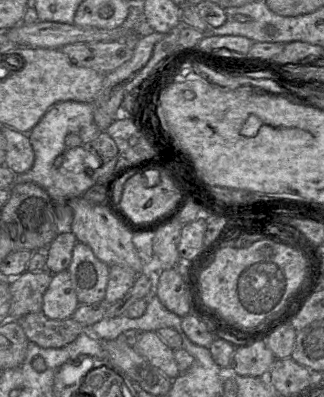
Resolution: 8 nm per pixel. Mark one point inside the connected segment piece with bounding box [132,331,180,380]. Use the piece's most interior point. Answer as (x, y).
(150, 345)

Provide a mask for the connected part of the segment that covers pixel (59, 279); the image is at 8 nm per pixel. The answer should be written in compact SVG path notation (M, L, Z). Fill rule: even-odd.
M68 270L53 274L43 296L42 313L51 320L65 320L72 317L79 305Z

